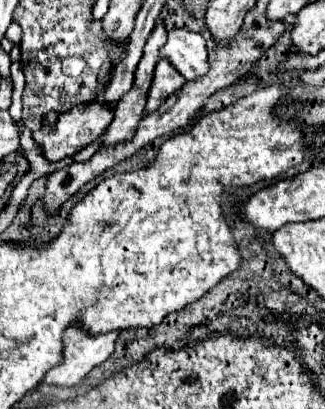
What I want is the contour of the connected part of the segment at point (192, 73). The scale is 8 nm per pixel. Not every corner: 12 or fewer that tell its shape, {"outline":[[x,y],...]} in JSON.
{"outline":[[168,30],[160,56],[186,80],[206,74],[206,38]]}

